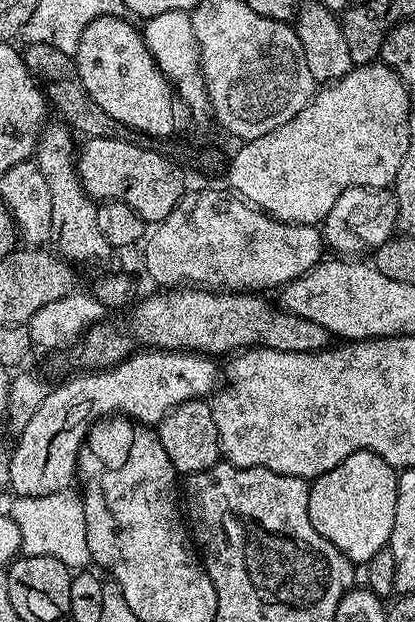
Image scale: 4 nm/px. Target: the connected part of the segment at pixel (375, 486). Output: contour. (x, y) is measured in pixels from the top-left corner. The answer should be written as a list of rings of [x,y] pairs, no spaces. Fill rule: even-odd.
[[[369,451],[349,455],[333,471],[325,471],[310,482],[309,519],[313,527],[340,549],[348,561],[365,563],[373,559],[377,551],[388,548],[391,539],[398,478],[399,473],[381,455]]]

